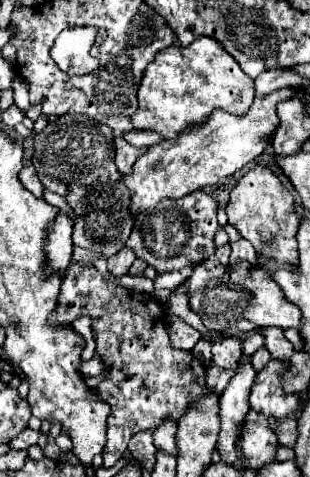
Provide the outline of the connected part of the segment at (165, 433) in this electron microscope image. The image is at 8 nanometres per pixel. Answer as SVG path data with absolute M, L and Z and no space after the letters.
M165 420L153 434L155 438L155 446L159 450L163 450L165 454L173 454L177 456L177 446L175 446L175 430L177 430L177 424L171 422L171 420Z

